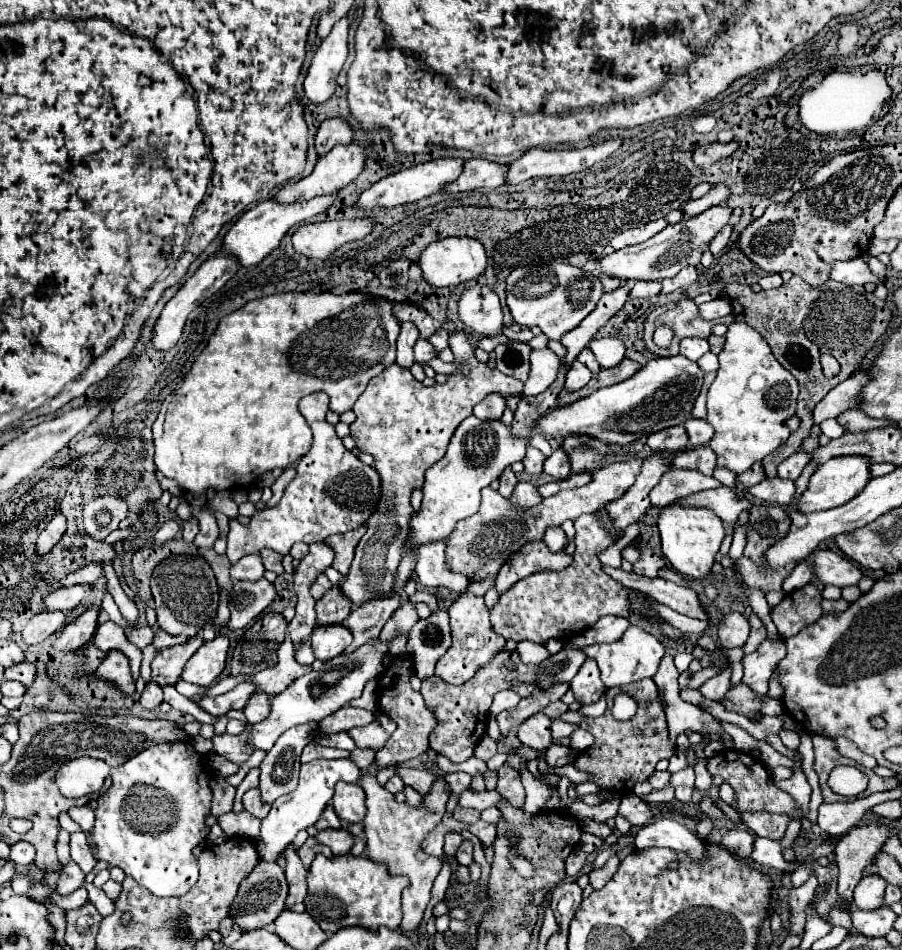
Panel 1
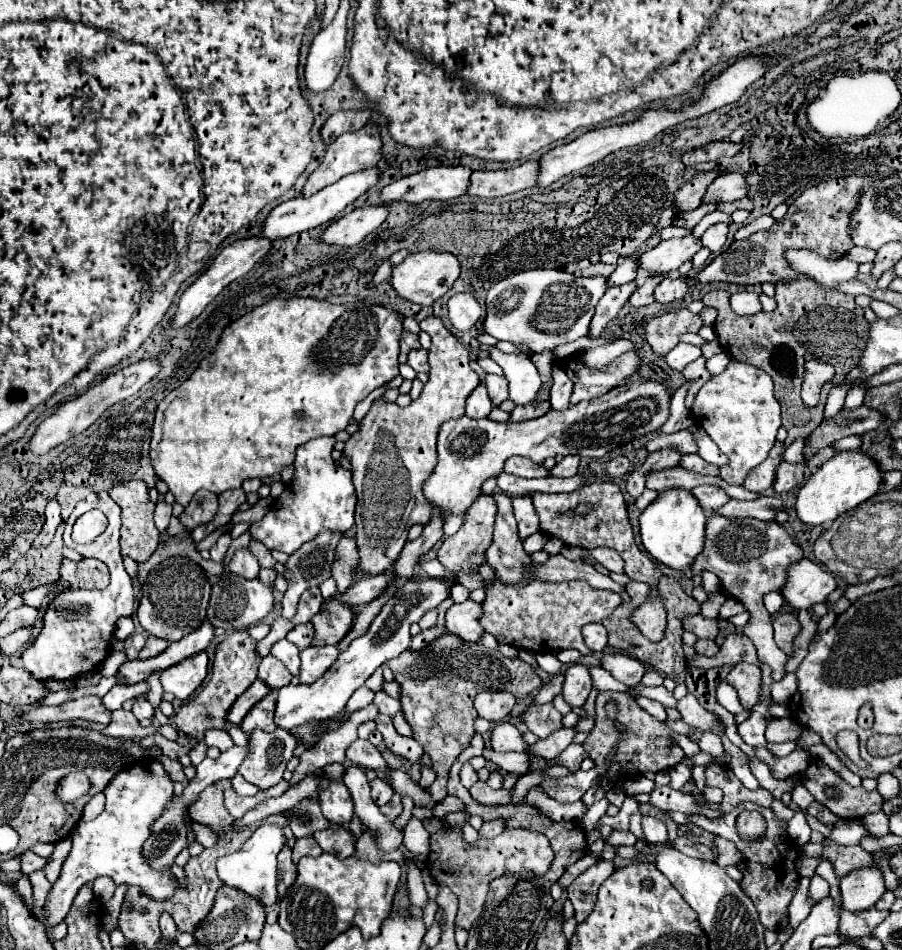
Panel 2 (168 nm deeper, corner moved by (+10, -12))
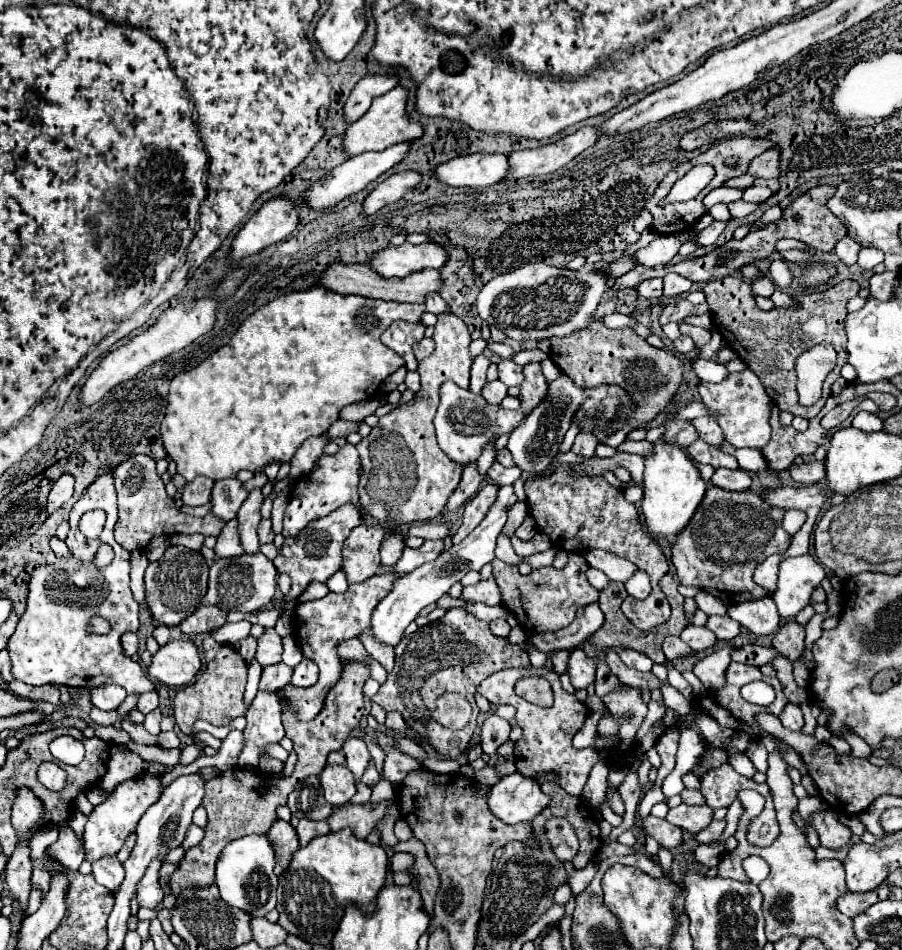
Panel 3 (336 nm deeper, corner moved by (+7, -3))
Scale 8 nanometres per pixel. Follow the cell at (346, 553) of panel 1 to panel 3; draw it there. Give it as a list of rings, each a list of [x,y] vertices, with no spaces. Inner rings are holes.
[[[358,525],[344,541],[344,573],[350,583],[362,583],[380,571],[378,549],[386,539],[384,525]]]

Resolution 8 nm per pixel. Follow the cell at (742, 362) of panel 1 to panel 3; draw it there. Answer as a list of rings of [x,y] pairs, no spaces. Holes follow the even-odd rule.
[[[742,371],[742,373],[730,373],[726,381],[714,385],[714,383],[700,383],[698,387],[700,397],[704,401],[704,405],[714,411],[714,419],[718,421],[718,425],[724,431],[724,437],[728,443],[732,443],[734,447],[752,447],[752,449],[762,449],[768,441],[770,441],[770,407],[772,407],[772,399],[766,395],[764,385],[760,383],[760,379],[750,371]]]

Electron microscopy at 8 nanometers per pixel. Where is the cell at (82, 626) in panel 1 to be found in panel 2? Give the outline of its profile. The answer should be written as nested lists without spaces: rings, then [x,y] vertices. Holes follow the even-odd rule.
[[[107,492],[89,494],[79,504],[93,504],[93,508],[107,514],[109,526],[101,536],[97,536],[97,540],[93,540],[91,544],[79,546],[71,540],[71,526],[73,526],[73,512],[71,512],[71,518],[67,520],[67,526],[65,526],[63,540],[69,548],[75,548],[83,556],[97,558],[97,560],[105,562],[107,568],[109,568],[109,574],[111,574],[111,582],[105,590],[71,588],[67,592],[61,592],[47,606],[47,612],[45,612],[45,618],[43,618],[45,626],[43,626],[41,634],[37,636],[37,640],[29,648],[25,648],[25,652],[21,656],[23,666],[37,680],[49,680],[49,678],[67,680],[67,678],[79,678],[81,674],[95,672],[99,668],[99,664],[109,654],[109,642],[111,642],[111,636],[115,632],[117,618],[131,616],[133,608],[135,608],[135,604],[133,604],[133,598],[135,598],[133,596],[133,584],[131,584],[129,574],[125,572],[123,558],[121,558],[121,548],[119,548],[119,524],[121,524],[119,506],[111,500],[111,496]]]

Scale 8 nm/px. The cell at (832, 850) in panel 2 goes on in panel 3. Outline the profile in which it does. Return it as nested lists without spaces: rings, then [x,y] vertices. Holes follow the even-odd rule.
[[[830,809],[818,811],[810,817],[810,827],[818,833],[818,839],[828,849],[840,849],[850,843],[852,831],[838,821],[838,815]]]

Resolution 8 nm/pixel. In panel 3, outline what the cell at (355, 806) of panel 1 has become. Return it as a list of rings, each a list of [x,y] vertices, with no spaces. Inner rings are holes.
[[[326,765],[320,773],[320,783],[328,803],[340,807],[356,793],[356,779],[346,765]]]

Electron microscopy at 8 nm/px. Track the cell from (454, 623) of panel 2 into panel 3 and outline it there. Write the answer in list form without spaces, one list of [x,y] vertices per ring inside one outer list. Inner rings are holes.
[[[494,577],[486,579],[486,581],[478,581],[476,585],[464,587],[462,599],[480,601],[480,603],[486,603],[486,605],[500,605],[502,603],[502,595],[498,591],[498,585],[494,583]]]

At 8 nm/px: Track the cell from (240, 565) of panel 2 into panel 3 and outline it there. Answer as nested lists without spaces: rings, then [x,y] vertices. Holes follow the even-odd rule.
[[[252,489],[248,499],[242,503],[240,511],[238,511],[238,521],[240,521],[240,541],[246,553],[256,553],[260,551],[260,543],[258,543],[258,535],[256,535],[256,527],[260,523],[260,507],[262,507],[264,495],[262,489]]]

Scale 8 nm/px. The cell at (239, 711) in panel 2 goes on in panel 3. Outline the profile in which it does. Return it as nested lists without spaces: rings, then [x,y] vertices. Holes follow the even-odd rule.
[[[276,663],[270,667],[264,667],[262,679],[260,679],[260,689],[264,691],[280,691],[290,683],[292,669],[284,663]]]

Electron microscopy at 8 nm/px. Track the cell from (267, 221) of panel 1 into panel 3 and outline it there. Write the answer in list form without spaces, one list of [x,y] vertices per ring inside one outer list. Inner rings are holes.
[[[410,141],[408,143],[396,143],[394,147],[388,147],[384,151],[368,151],[368,153],[362,153],[362,155],[354,155],[350,157],[348,161],[344,161],[342,165],[334,167],[334,171],[330,171],[330,175],[326,175],[324,179],[320,179],[318,183],[312,185],[312,189],[308,191],[308,205],[314,207],[314,209],[328,209],[328,207],[334,207],[336,203],[340,203],[344,197],[348,195],[354,195],[362,189],[366,189],[372,181],[376,181],[380,175],[384,175],[386,171],[390,171],[394,165],[398,165],[406,153],[410,149]]]

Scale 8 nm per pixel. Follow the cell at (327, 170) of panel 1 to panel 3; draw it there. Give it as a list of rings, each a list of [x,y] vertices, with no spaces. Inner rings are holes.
[[[394,87],[382,97],[376,97],[372,101],[370,111],[360,117],[358,121],[350,123],[346,137],[344,137],[344,149],[348,155],[360,155],[362,151],[382,151],[390,145],[402,143],[402,141],[414,141],[422,135],[422,125],[412,121],[406,113],[406,101],[408,101],[408,89],[404,87]]]

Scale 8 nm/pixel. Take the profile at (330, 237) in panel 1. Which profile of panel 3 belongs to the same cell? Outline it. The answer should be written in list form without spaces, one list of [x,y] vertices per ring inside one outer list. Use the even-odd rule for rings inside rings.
[[[402,171],[396,175],[390,175],[386,181],[382,181],[364,201],[364,213],[372,215],[384,205],[390,205],[398,199],[402,199],[406,193],[420,187],[422,173],[418,171]]]

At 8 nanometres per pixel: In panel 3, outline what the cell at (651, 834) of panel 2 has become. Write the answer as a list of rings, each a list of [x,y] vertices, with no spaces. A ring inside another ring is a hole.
[[[678,805],[674,809],[668,811],[668,821],[684,831],[690,833],[698,833],[702,829],[706,829],[712,823],[712,809],[708,805],[700,805],[700,807],[690,807],[690,805]]]

